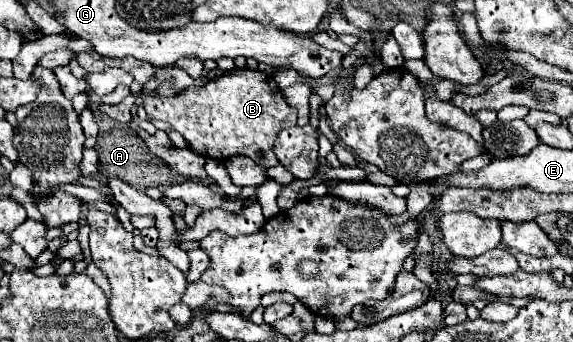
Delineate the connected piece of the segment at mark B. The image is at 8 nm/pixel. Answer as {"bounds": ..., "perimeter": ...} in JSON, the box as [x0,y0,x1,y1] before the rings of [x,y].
{"bounds":[144,69,296,169],"perimeter":[[[238,69],[238,71],[224,73],[222,77],[216,77],[214,81],[208,81],[202,87],[190,87],[170,99],[144,99],[144,109],[150,115],[150,119],[166,121],[172,129],[176,129],[188,141],[188,147],[192,151],[202,153],[204,157],[224,163],[230,157],[246,155],[266,169],[278,163],[272,151],[278,133],[282,129],[290,129],[296,125],[296,109],[284,101],[284,95],[276,85],[274,77],[262,71],[252,71],[252,69]]]}

